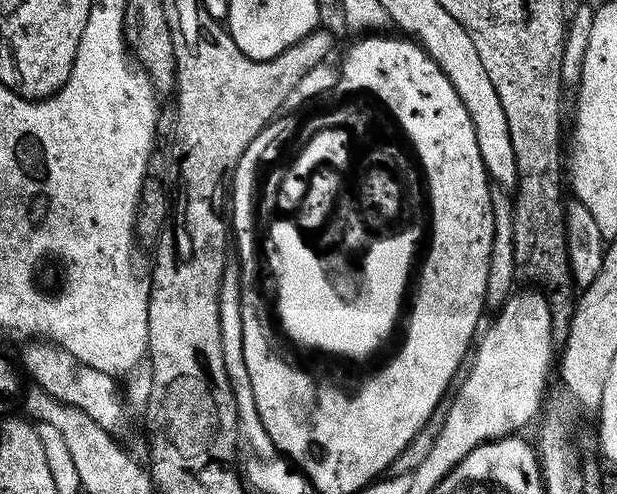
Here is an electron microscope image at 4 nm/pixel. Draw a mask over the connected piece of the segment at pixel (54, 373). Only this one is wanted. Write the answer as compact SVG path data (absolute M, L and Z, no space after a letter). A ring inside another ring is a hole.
M42 341L27 342L20 353L20 365L23 372L31 376L33 384L44 387L50 395L84 411L88 419L96 419L104 431L108 431L115 439L122 436L130 429L130 413L122 402L122 393L113 376L104 371L96 371L96 367L88 367L80 363L72 355L62 352L59 345Z

